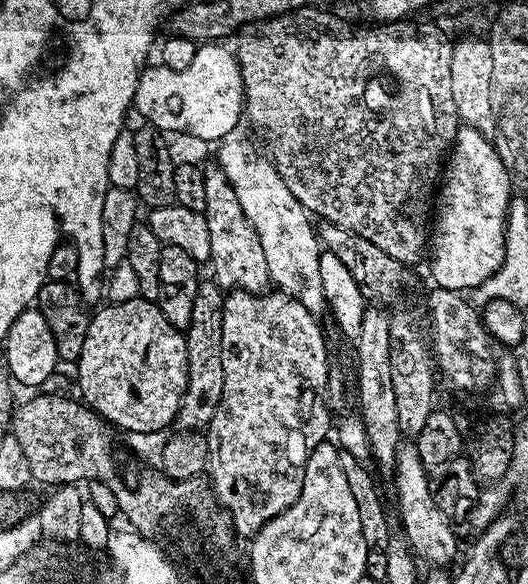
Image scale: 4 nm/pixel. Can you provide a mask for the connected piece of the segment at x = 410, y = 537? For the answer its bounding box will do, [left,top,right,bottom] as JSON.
[394,442,458,566]

